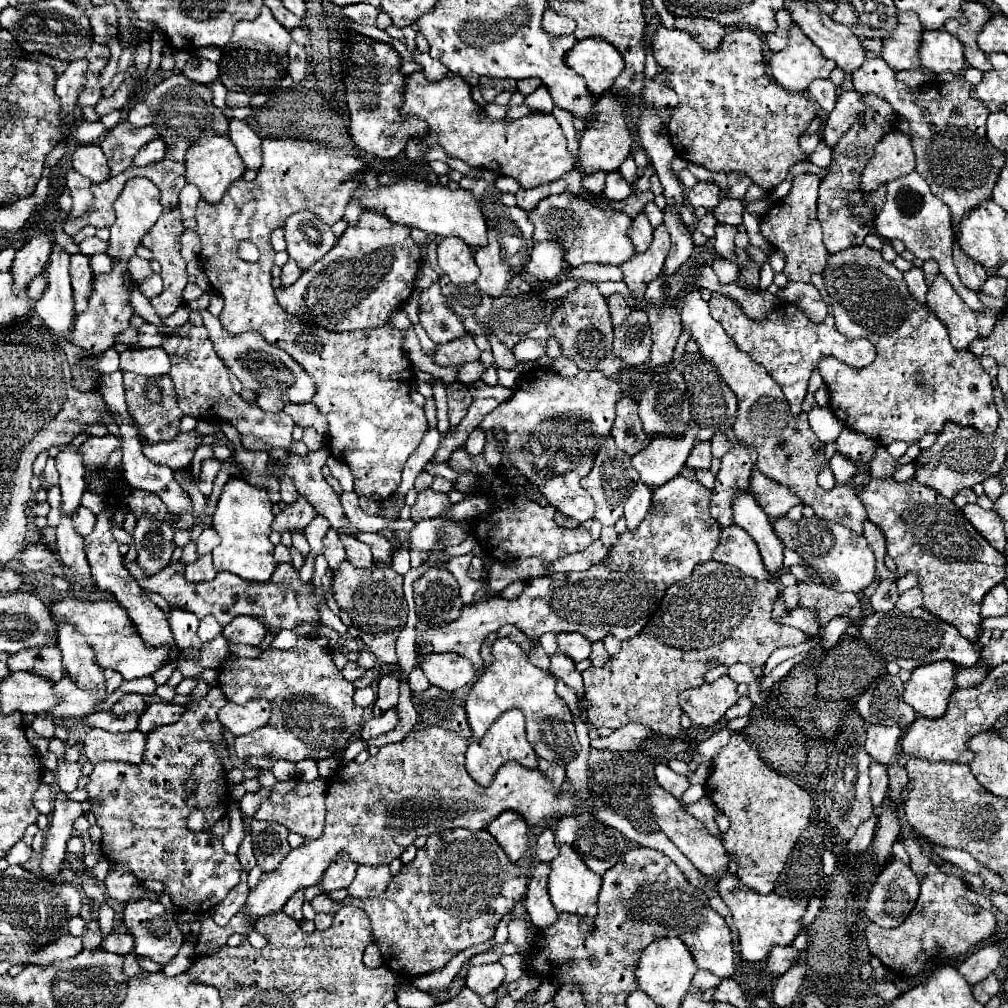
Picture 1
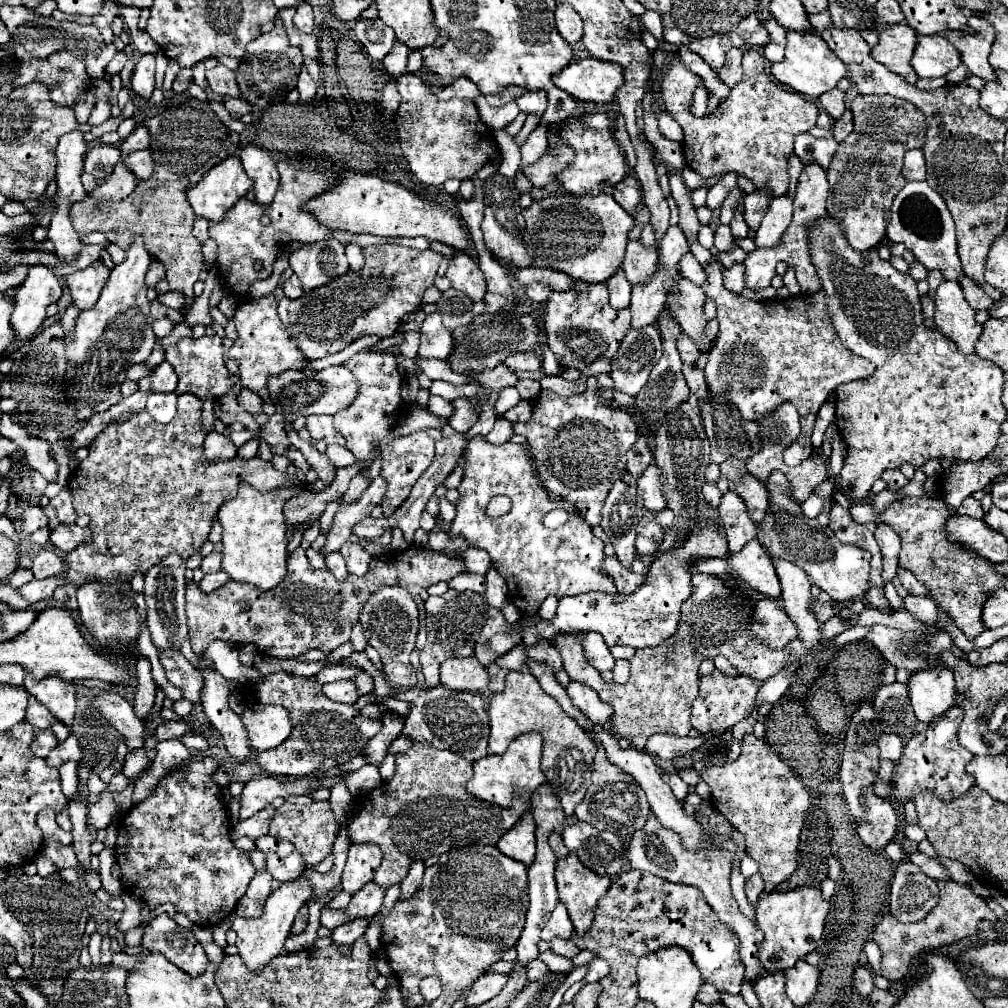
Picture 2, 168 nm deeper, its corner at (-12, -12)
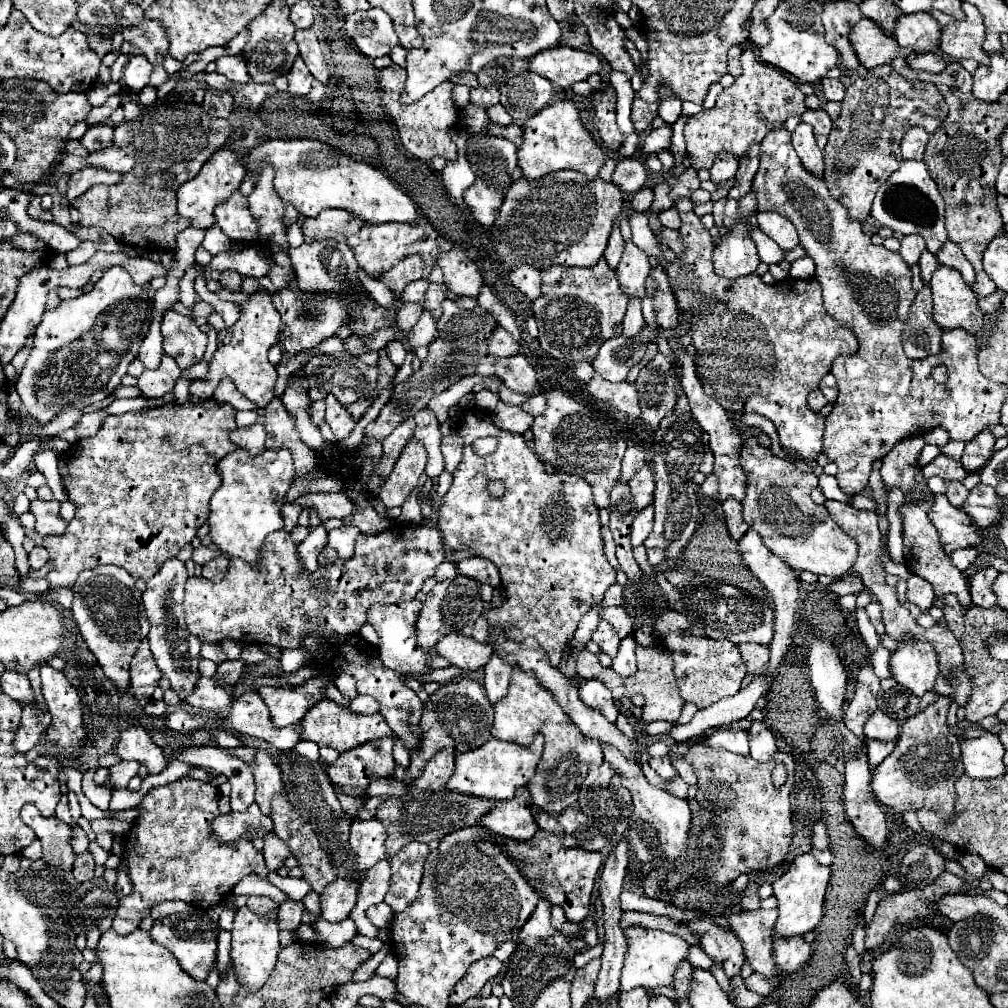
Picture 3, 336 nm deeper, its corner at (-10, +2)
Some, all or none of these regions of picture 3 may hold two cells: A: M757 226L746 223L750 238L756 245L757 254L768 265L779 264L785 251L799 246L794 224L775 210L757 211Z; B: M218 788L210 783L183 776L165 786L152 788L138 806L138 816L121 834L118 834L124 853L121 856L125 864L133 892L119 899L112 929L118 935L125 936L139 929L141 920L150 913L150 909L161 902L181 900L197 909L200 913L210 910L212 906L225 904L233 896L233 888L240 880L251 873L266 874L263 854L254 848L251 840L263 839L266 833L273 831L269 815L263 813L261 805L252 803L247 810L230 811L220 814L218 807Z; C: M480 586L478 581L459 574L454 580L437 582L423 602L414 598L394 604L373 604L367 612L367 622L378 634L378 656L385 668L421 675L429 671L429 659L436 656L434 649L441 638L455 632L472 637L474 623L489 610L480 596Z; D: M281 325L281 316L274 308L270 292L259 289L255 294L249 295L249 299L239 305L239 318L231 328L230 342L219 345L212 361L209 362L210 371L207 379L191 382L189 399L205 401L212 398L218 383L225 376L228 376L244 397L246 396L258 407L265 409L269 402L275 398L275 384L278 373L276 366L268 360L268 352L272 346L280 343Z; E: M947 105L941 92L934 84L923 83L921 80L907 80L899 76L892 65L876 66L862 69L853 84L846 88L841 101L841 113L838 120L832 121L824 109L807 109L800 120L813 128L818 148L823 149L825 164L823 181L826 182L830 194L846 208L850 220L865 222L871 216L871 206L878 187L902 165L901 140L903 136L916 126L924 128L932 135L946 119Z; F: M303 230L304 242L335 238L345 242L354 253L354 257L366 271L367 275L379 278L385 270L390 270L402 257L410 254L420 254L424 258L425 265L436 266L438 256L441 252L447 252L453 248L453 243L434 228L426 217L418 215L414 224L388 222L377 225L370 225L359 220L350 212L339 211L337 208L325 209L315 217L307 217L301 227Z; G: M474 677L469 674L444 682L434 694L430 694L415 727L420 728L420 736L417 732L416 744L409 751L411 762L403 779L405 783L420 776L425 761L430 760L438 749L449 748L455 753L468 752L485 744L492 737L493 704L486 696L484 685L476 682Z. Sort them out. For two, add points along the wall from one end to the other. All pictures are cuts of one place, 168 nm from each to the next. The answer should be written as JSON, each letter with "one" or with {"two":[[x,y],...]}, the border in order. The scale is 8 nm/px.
{"A":{"two":[[756,226],[771,238],[785,250]]},"B":{"two":[[219,813],[213,820],[212,831],[220,840],[228,842],[240,836],[250,840]]},"C":{"two":[[423,602],[414,625],[416,641],[426,650],[433,650]]},"D":"one","E":{"two":[[833,121],[828,135],[823,149]]},"F":"one","G":"one"}

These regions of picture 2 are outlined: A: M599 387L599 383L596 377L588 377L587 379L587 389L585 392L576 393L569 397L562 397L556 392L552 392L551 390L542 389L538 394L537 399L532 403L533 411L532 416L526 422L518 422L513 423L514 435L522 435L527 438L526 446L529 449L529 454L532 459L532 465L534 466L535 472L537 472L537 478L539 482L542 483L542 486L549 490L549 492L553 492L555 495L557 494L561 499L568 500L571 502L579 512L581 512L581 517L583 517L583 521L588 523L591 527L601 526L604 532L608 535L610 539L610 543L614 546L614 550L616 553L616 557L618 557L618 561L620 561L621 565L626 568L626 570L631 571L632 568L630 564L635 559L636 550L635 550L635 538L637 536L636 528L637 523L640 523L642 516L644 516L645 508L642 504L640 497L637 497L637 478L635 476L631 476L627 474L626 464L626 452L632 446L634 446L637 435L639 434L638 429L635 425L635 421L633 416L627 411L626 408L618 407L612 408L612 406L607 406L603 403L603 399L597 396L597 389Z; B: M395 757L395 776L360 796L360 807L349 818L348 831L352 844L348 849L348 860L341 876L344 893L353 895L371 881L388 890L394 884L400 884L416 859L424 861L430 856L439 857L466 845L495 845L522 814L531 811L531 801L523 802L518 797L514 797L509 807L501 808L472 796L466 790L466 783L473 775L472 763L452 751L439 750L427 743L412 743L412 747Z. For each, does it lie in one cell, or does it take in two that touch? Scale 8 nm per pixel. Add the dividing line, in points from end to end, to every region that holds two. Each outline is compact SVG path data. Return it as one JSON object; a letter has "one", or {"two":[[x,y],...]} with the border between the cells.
{"A":{"two":[[626,474],[622,474],[609,488],[602,505],[599,525]]},"B":{"two":[[352,843],[371,842],[379,848],[382,858],[375,870],[373,880]]}}

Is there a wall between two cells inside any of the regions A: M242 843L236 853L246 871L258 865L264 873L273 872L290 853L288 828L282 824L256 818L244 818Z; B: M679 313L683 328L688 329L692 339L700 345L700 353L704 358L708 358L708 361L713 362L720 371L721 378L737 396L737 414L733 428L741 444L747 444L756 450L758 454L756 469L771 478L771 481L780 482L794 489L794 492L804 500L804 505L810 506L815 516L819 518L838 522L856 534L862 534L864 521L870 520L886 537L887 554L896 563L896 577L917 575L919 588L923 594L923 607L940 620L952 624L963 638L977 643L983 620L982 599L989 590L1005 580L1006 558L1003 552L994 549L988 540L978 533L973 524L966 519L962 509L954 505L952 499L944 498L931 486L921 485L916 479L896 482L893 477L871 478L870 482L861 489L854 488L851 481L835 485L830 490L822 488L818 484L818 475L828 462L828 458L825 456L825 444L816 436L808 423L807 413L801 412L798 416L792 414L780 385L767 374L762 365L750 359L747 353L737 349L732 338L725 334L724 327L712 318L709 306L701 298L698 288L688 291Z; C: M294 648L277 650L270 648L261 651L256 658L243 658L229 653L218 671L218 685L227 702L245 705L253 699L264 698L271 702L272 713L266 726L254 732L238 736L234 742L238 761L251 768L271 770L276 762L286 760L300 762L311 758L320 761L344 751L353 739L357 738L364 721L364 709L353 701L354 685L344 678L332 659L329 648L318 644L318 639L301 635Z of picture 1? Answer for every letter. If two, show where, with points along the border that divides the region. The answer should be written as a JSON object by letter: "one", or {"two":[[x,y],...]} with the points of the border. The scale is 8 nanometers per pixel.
{"A":{"two":[[245,829],[250,834],[252,853],[257,864]]},"B":{"two":[[857,489],[857,496],[865,508],[867,518]]},"C":"one"}

